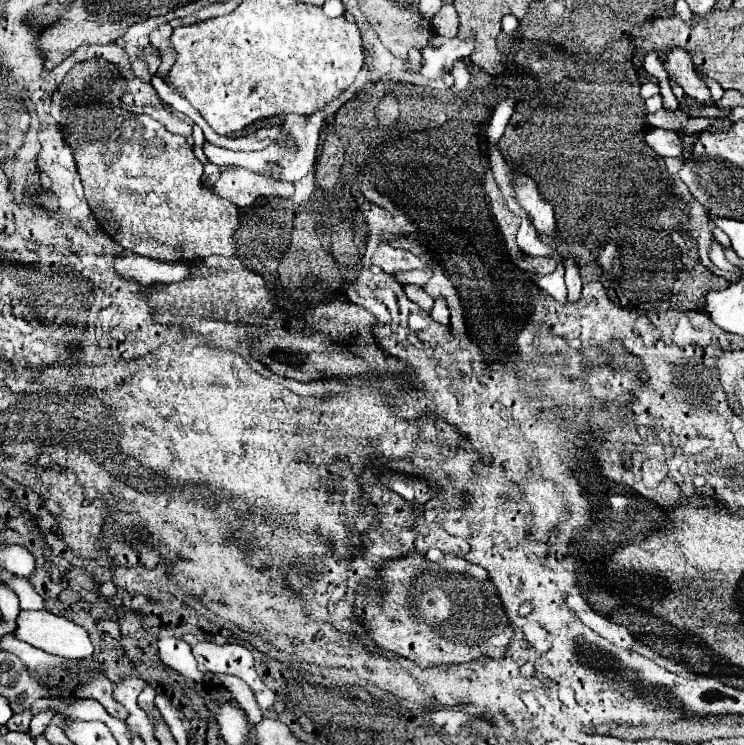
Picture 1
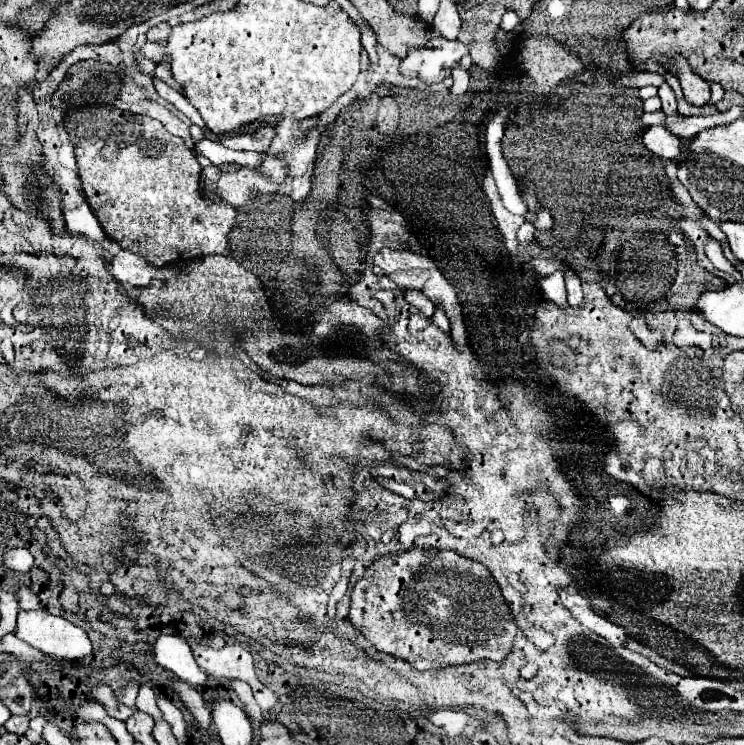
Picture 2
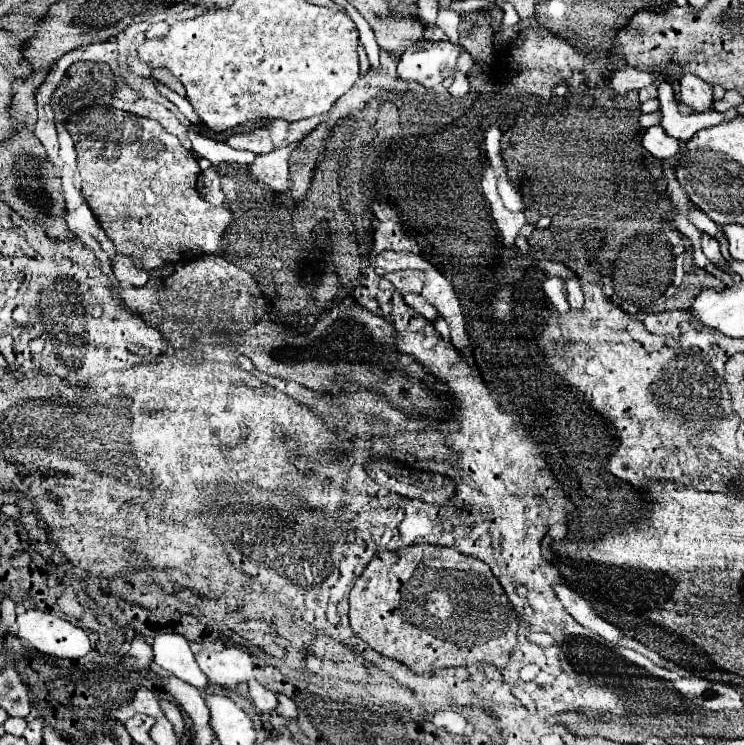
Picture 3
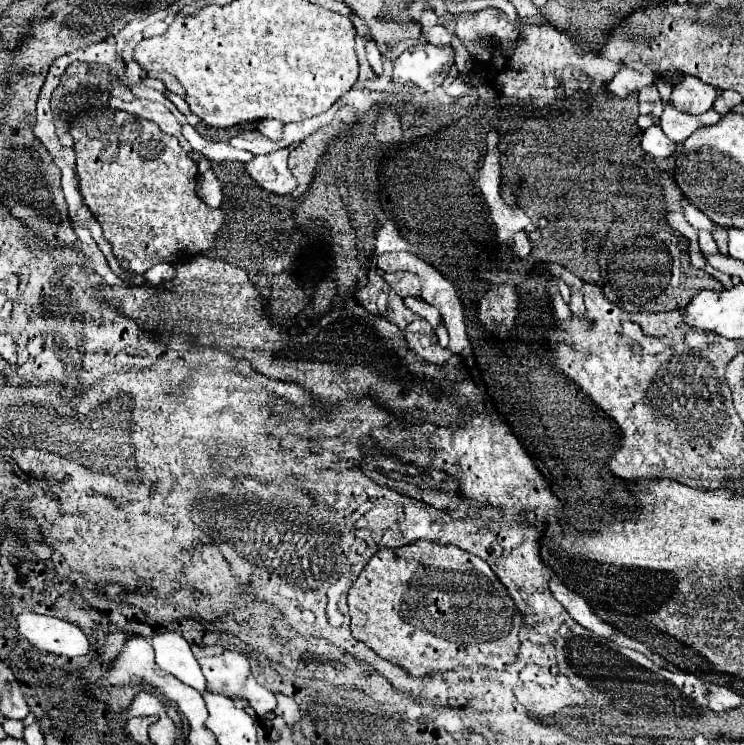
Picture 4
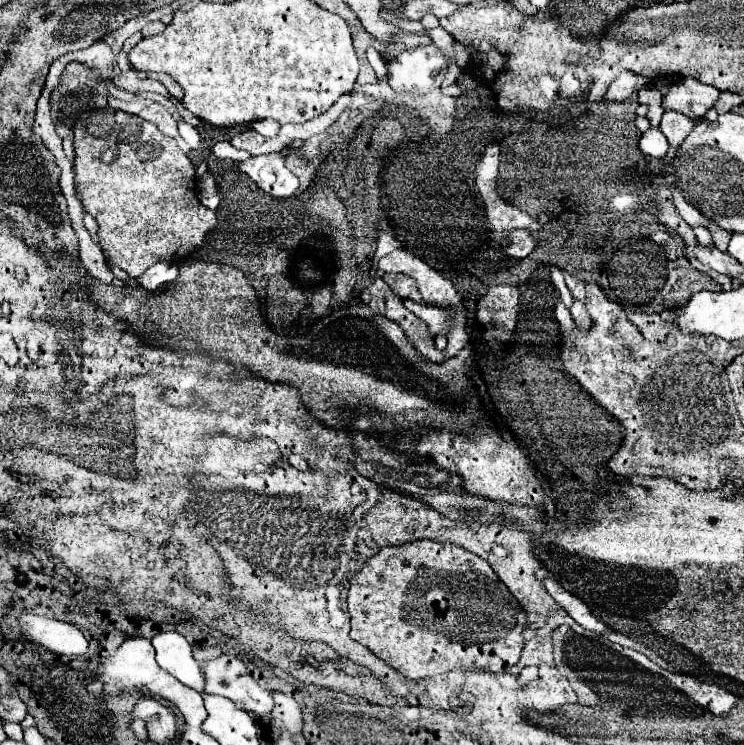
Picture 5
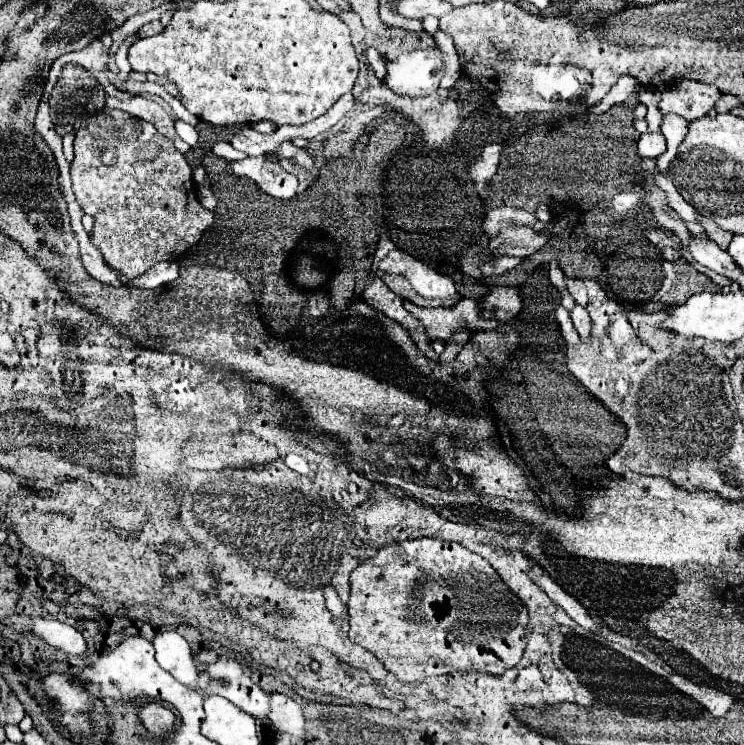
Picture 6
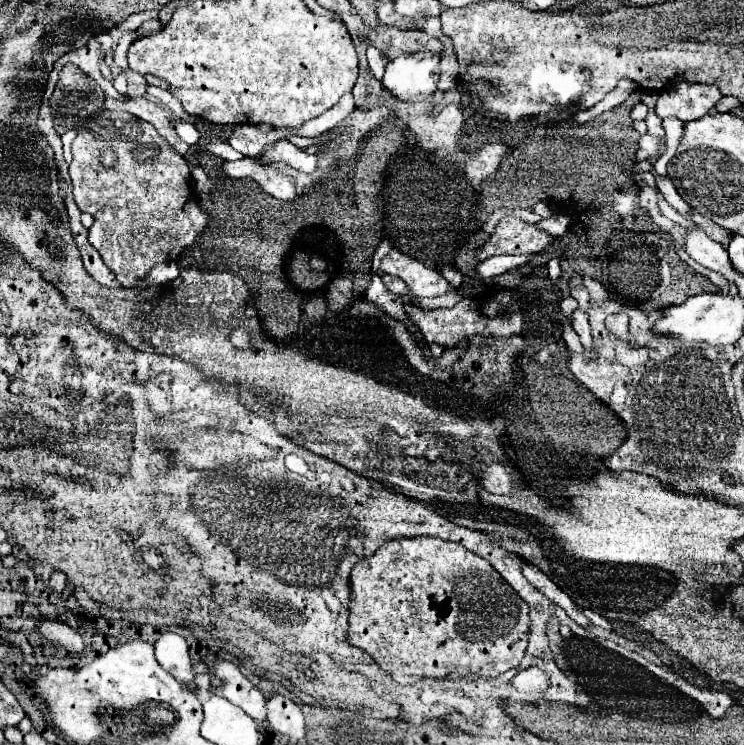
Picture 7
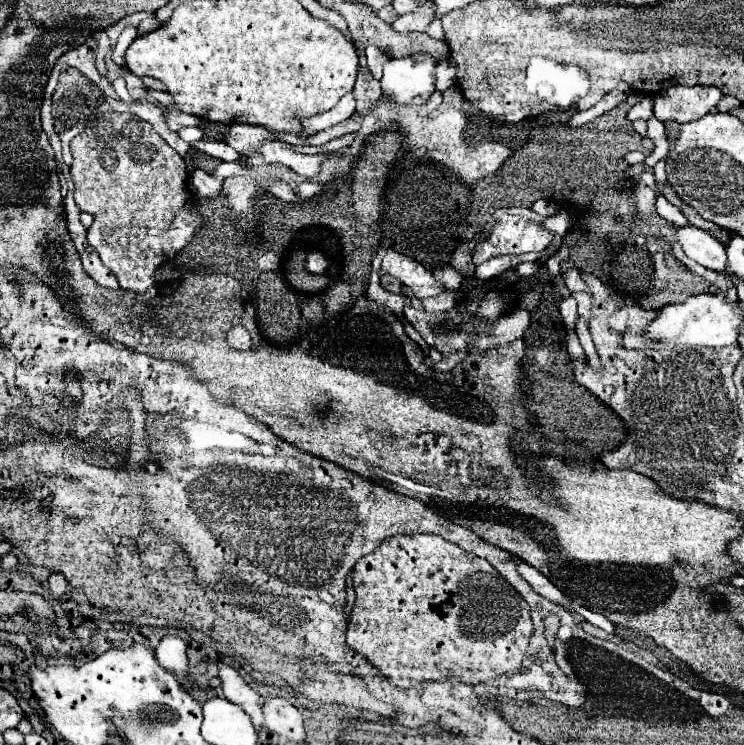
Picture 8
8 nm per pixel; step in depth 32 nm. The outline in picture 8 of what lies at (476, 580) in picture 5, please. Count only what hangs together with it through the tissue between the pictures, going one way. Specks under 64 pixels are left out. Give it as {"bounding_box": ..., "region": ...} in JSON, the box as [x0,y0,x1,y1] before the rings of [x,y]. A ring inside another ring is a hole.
{"bounding_box":[346,534,532,688],"region":[[[432,534],[392,536],[372,554],[360,558],[352,576],[356,602],[348,620],[346,642],[364,654],[392,684],[412,688],[424,680],[444,678],[476,684],[520,668],[532,636],[530,606],[484,558]]]}

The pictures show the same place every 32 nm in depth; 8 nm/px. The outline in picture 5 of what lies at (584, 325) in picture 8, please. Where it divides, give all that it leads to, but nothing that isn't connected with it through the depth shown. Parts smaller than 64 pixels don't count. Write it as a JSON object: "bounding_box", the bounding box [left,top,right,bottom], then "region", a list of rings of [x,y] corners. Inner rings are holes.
{"bounding_box":[570,298,590,328],"region":[[[574,298],[574,304],[572,304],[570,312],[572,312],[574,322],[578,322],[582,328],[588,328],[590,326],[590,316],[588,316],[588,312],[584,308],[584,302],[580,302],[578,298]]]}

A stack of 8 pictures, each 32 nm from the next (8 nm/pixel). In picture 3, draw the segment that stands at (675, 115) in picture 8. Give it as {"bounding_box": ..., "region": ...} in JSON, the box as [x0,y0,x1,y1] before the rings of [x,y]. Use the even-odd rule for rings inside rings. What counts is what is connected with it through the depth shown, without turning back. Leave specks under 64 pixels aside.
{"bounding_box":[676,72,712,112],"region":[[[682,72],[680,76],[680,94],[676,100],[688,104],[696,112],[704,112],[712,106],[712,86],[690,72]]]}

